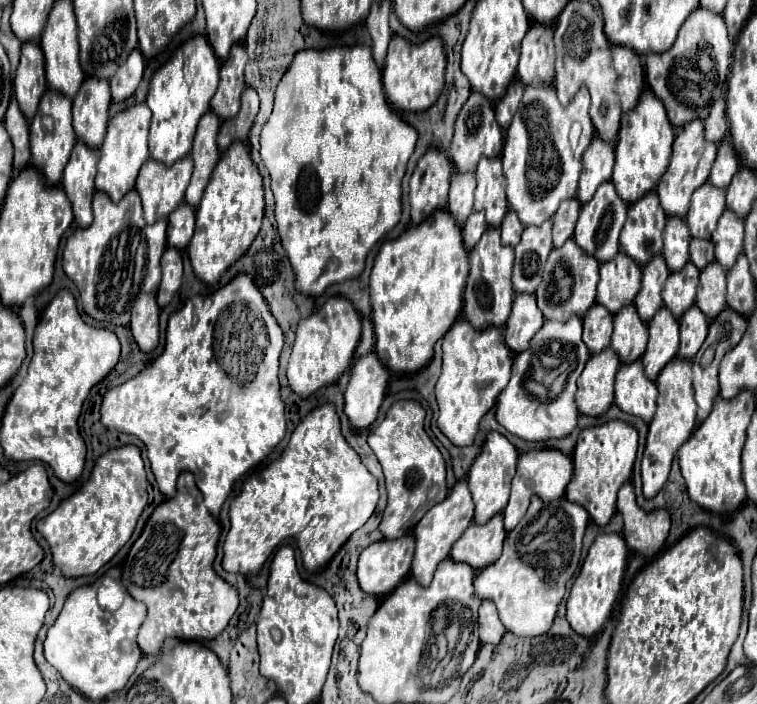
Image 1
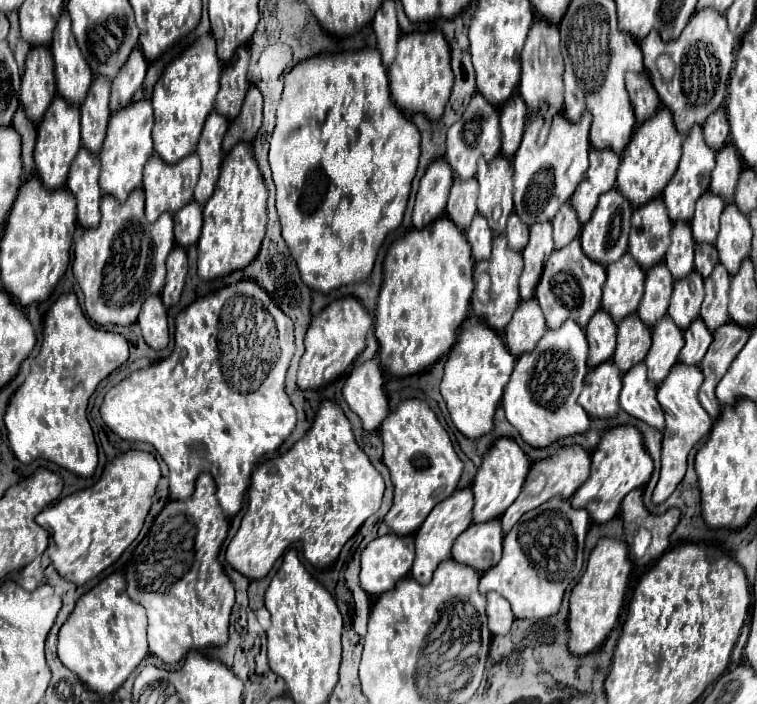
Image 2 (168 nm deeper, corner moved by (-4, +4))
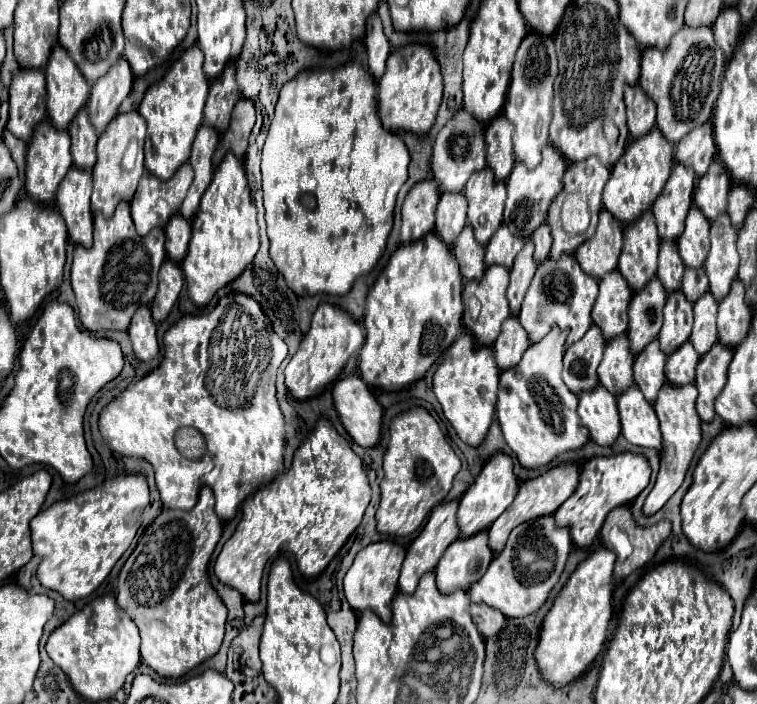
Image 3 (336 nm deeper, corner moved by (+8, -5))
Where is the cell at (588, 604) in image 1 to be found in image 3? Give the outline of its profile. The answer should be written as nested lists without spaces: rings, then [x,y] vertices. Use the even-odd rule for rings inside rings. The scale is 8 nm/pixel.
[[[608,548],[594,550],[568,578],[544,616],[534,658],[542,680],[562,688],[580,678],[602,652],[608,622],[612,618],[612,570],[616,554]]]

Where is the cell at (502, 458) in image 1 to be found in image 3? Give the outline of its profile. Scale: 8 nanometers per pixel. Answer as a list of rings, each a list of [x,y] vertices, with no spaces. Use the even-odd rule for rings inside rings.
[[[506,454],[492,456],[486,462],[486,466],[482,468],[482,472],[478,474],[478,478],[474,480],[474,484],[460,498],[460,508],[458,508],[460,536],[470,538],[472,534],[488,530],[492,526],[492,522],[512,504],[512,500],[516,498],[516,492],[518,492],[518,480],[512,472],[510,456],[506,456]]]

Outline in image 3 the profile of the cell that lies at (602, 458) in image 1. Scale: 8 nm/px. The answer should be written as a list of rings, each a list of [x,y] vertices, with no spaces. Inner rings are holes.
[[[622,452],[614,456],[594,456],[582,468],[578,488],[574,494],[556,510],[554,518],[558,526],[570,528],[570,536],[574,546],[590,548],[596,544],[600,536],[600,528],[608,516],[608,512],[616,506],[630,504],[650,482],[650,464],[644,456]]]

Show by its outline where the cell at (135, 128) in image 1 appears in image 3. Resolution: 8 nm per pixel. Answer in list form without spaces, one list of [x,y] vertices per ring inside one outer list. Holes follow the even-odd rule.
[[[138,112],[118,114],[108,130],[100,134],[96,154],[98,162],[92,170],[94,176],[94,192],[92,192],[92,210],[102,212],[110,218],[118,206],[118,202],[130,202],[138,188],[138,182],[144,174],[144,144],[146,138],[146,122]]]

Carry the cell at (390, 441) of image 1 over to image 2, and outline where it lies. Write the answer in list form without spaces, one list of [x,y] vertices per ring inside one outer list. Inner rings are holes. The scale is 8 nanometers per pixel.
[[[406,399],[380,425],[384,463],[392,473],[394,503],[384,523],[396,535],[412,535],[424,523],[436,503],[450,497],[462,475],[462,461],[436,415],[422,399]]]

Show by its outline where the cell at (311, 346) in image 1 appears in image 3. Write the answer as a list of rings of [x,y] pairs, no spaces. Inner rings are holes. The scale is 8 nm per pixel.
[[[320,304],[312,316],[312,326],[308,334],[302,338],[298,352],[292,356],[290,364],[284,370],[286,388],[294,400],[308,400],[316,392],[322,392],[330,382],[338,378],[348,358],[360,350],[364,342],[364,328],[352,320],[344,310],[332,304]]]

